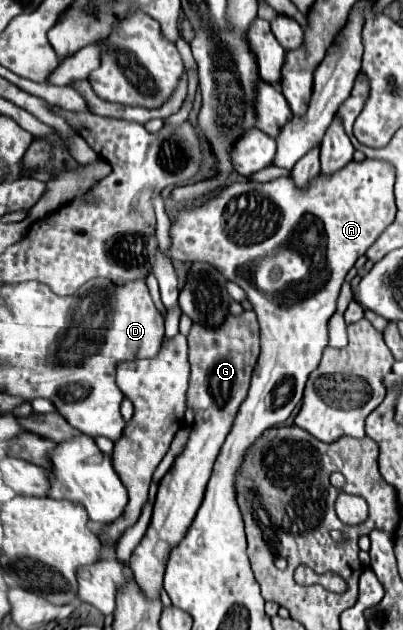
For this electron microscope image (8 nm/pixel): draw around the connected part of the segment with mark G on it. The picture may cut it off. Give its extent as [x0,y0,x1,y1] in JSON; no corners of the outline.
[129,310,261,600]

